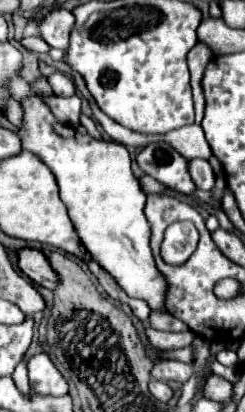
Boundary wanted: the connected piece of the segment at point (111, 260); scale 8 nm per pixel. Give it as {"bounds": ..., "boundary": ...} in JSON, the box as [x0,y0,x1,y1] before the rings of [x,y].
{"bounds":[22,98,166,312],"boundary":[[[38,98],[22,102],[24,132],[22,146],[34,152],[56,176],[60,186],[60,200],[68,208],[68,216],[76,234],[92,260],[100,264],[132,298],[146,300],[156,312],[166,308],[166,280],[160,276],[150,248],[150,228],[144,216],[146,194],[142,192],[130,168],[128,150],[112,140],[94,140],[92,136],[78,134],[74,128],[60,124],[50,108]]]}

